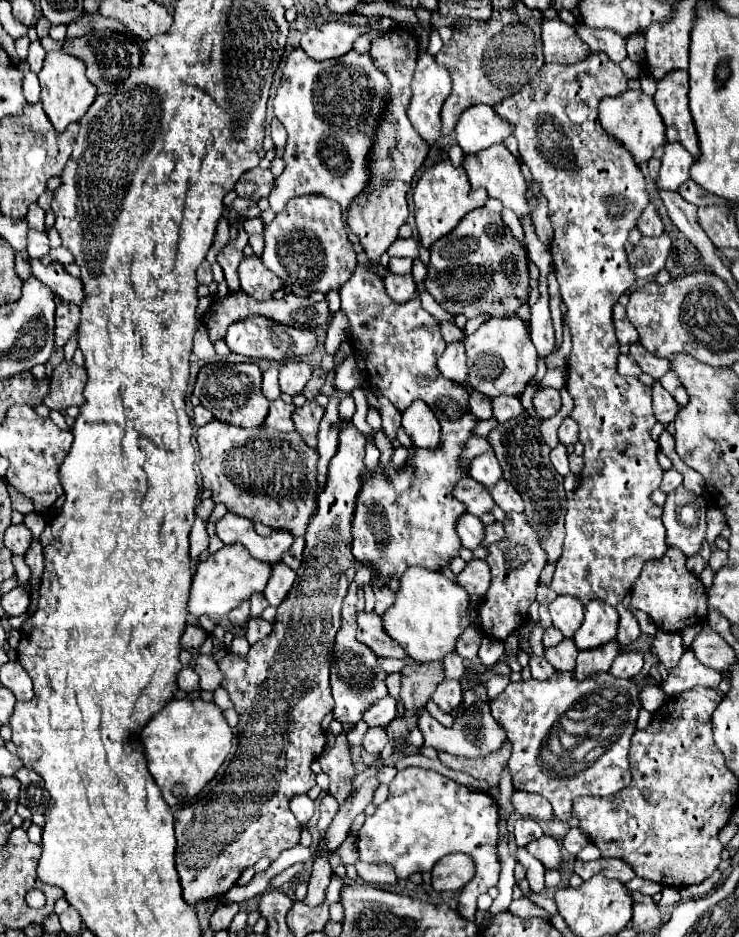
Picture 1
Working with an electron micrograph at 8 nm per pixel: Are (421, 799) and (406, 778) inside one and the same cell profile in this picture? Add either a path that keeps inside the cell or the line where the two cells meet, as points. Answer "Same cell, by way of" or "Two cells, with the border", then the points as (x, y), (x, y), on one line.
Same cell, by way of (420, 791)

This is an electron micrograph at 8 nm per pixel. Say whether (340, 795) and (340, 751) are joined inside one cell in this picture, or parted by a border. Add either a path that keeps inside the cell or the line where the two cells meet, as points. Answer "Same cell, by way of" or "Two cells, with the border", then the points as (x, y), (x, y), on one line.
Same cell, by way of (343, 773)

